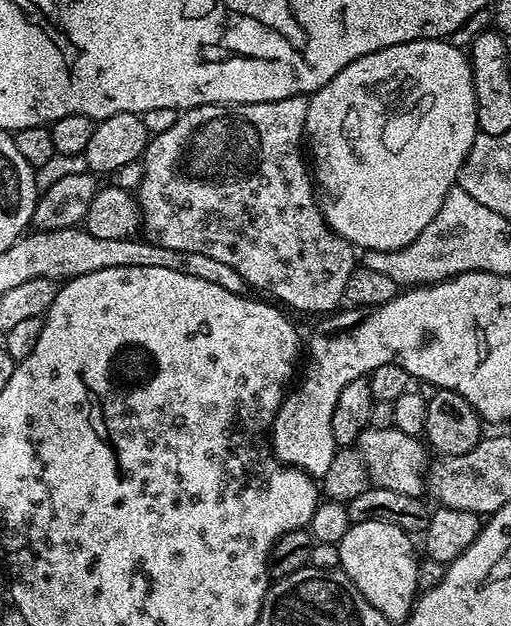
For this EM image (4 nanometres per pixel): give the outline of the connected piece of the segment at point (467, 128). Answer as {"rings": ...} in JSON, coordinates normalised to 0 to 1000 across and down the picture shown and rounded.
{"rings":[[[826,62],[824,65],[804,65],[802,69],[779,69],[771,75],[755,75],[748,81],[732,81],[661,113],[646,133],[632,136],[624,145],[603,155],[603,176],[599,177],[599,196],[595,209],[599,214],[599,232],[611,236],[607,244],[607,264],[614,272],[614,289],[630,310],[630,332],[638,356],[661,375],[669,375],[699,399],[718,401],[779,401],[826,369],[857,343],[857,331],[865,331],[865,318],[894,294],[900,270],[908,265],[908,257],[916,251],[920,235],[928,228],[933,216],[932,203],[932,153],[928,152],[928,133],[924,131],[924,105],[914,83],[908,85],[886,67],[877,62],[851,65],[849,62]]]}

